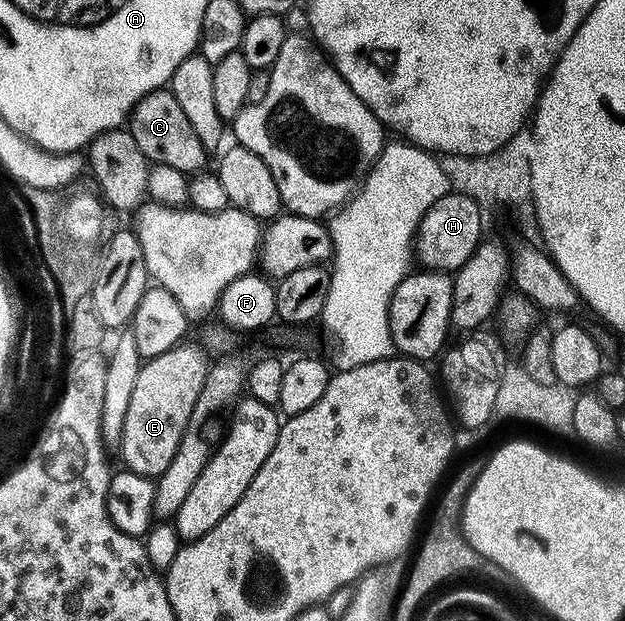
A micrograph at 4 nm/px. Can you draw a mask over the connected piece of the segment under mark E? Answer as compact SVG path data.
M197 345L185 346L175 346L159 357L144 360L139 378L135 380L135 389L127 405L127 418L123 421L119 454L125 462L122 464L140 475L156 477L171 465L171 457L175 457L175 449L179 449L195 401L205 384L211 366L206 352Z

